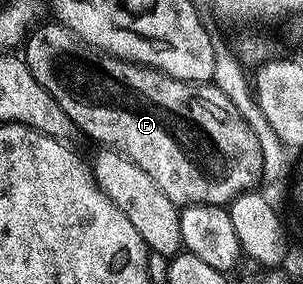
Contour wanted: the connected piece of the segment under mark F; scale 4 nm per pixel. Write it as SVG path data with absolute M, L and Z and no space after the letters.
M58 24L50 25L43 26L36 32L35 46L28 48L25 61L29 72L33 72L33 80L37 80L37 84L41 84L41 88L45 88L45 92L49 92L49 96L53 96L57 104L61 104L61 108L71 117L71 121L82 133L84 130L93 141L100 142L100 147L110 148L116 154L128 158L133 164L137 164L137 168L141 168L141 172L149 172L149 176L153 176L153 184L157 184L157 188L161 188L161 192L165 192L165 196L169 196L169 200L173 200L180 208L184 206L226 207L240 194L254 191L258 187L255 185L263 178L261 145L249 124L242 118L241 113L237 112L233 102L227 99L215 85L182 82L176 78L170 78L167 74L162 74L160 70L153 70L150 66L138 66L135 62L124 62L121 58L112 58L110 54L102 52L93 53L92 47L77 38L69 28Z

